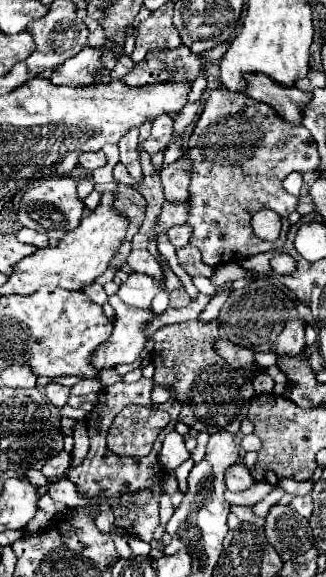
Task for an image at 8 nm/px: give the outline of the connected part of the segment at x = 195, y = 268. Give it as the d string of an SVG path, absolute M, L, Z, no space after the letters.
M188 244L188 246L180 248L176 254L178 254L178 262L180 262L180 266L182 266L190 276L194 276L194 274L200 272L202 260L198 258L198 250L194 250L194 246Z

